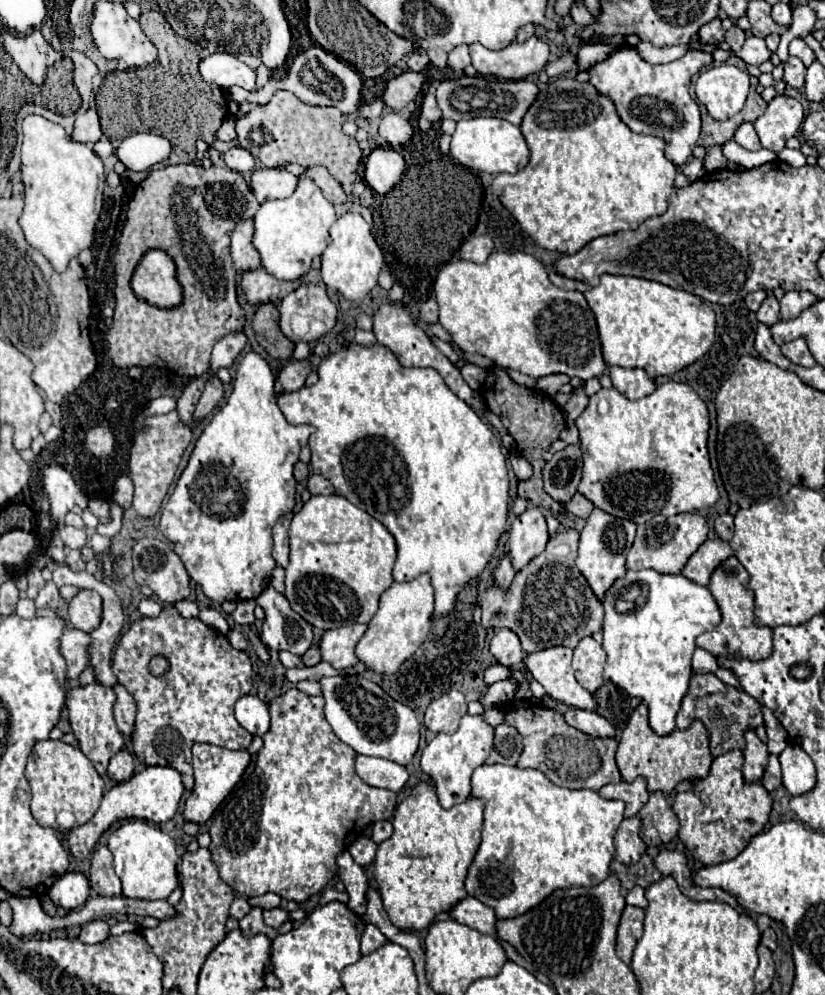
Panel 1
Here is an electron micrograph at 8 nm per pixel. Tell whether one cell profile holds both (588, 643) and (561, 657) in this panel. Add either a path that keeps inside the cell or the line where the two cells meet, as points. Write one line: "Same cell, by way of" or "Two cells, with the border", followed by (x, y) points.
Two cells, with the border (574, 649), (572, 667), (575, 670), (575, 678), (585, 690), (595, 694)

